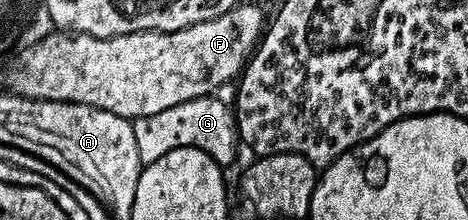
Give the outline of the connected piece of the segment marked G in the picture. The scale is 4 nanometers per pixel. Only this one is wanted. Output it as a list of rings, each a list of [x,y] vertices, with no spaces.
[[[220,96],[195,98],[174,108],[166,108],[166,112],[142,116],[132,122],[132,127],[134,140],[138,143],[138,156],[146,164],[166,156],[166,152],[172,152],[174,148],[187,146],[206,152],[222,168],[228,168],[236,158],[236,146],[238,147],[236,115],[233,107],[229,103],[227,106]]]

